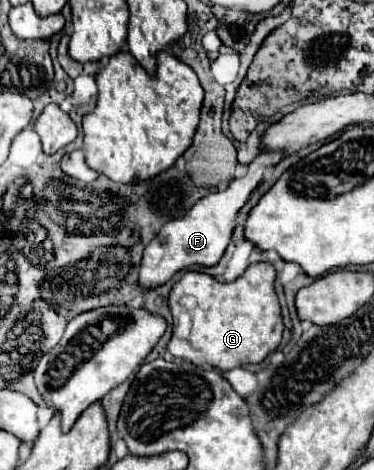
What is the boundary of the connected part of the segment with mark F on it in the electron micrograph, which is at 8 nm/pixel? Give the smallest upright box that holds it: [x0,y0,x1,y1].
[139,151,285,291]

